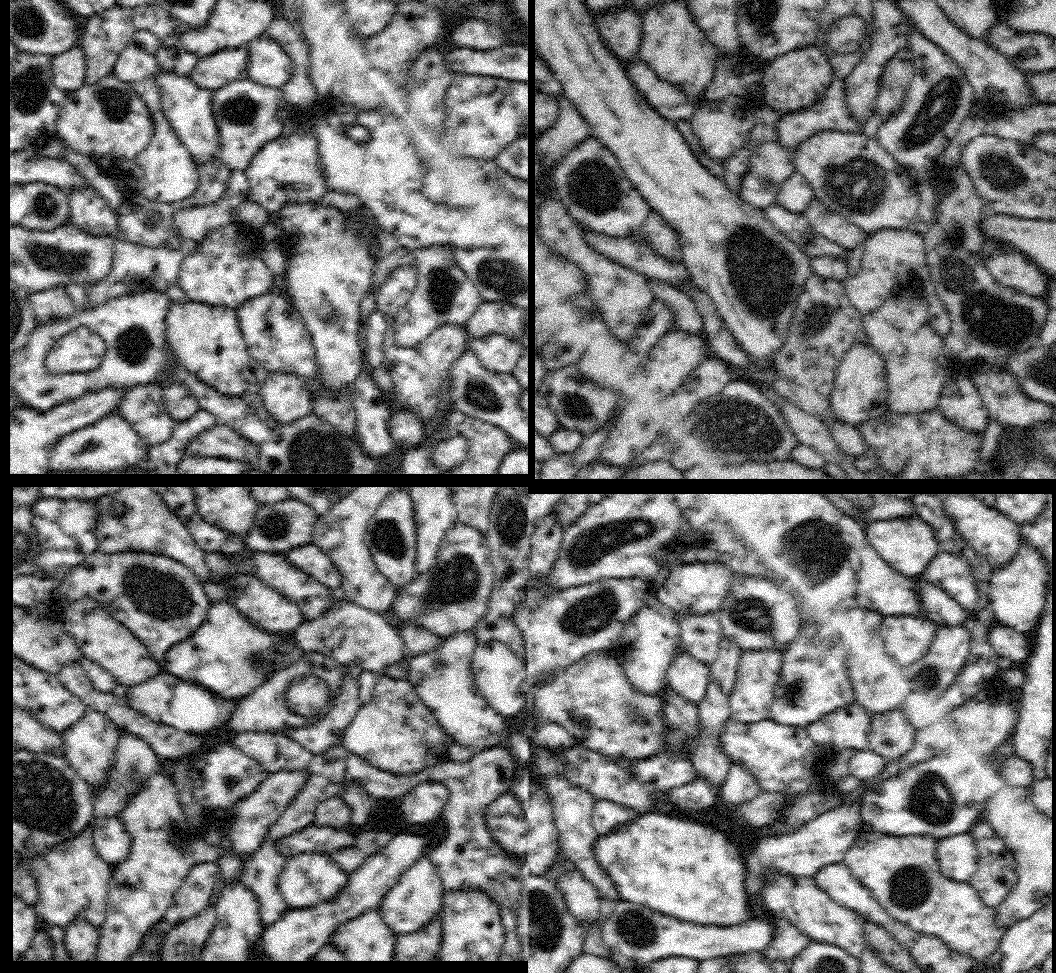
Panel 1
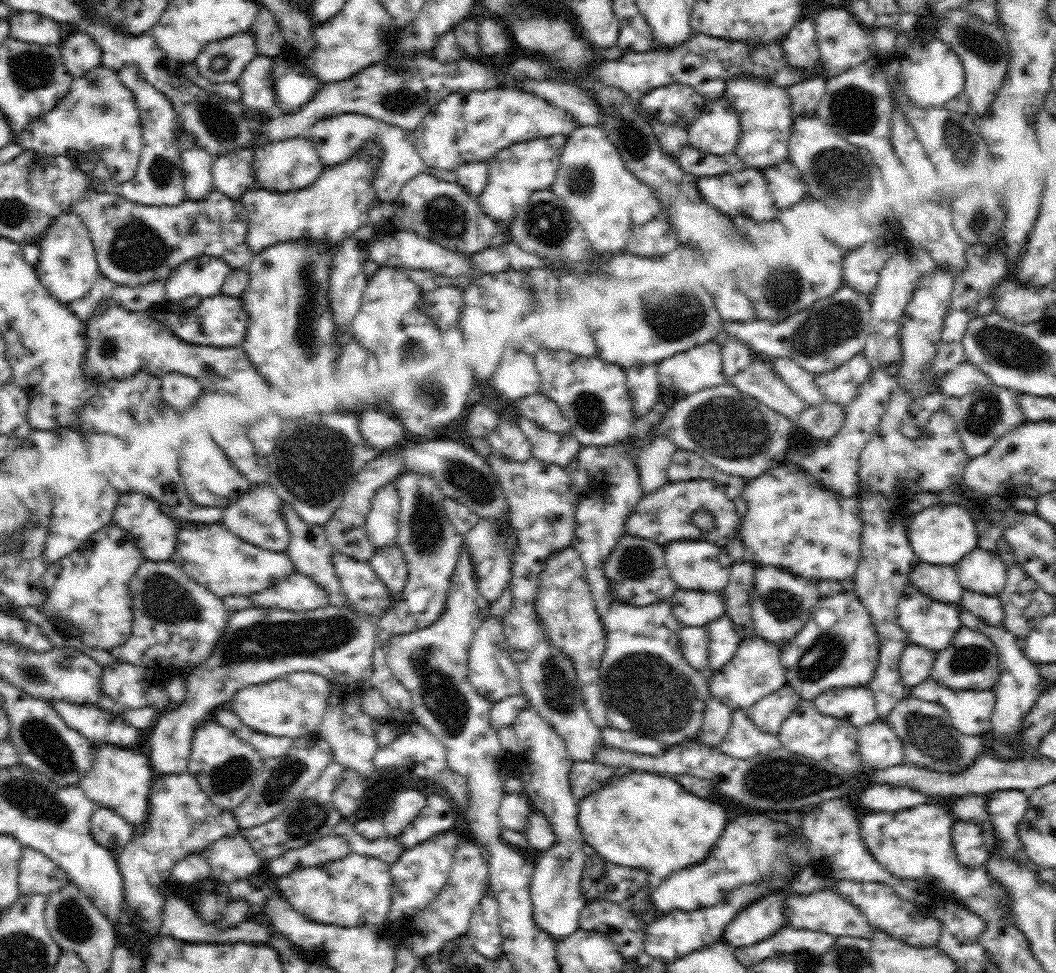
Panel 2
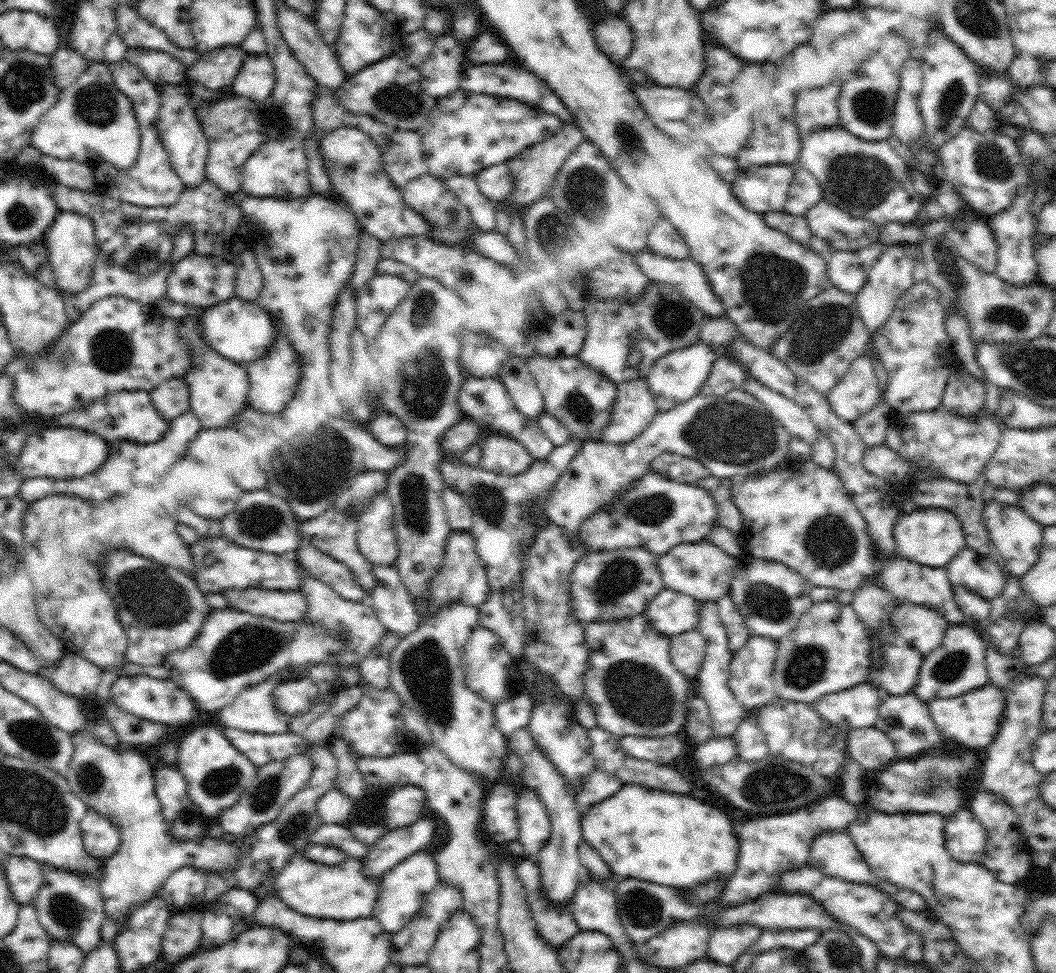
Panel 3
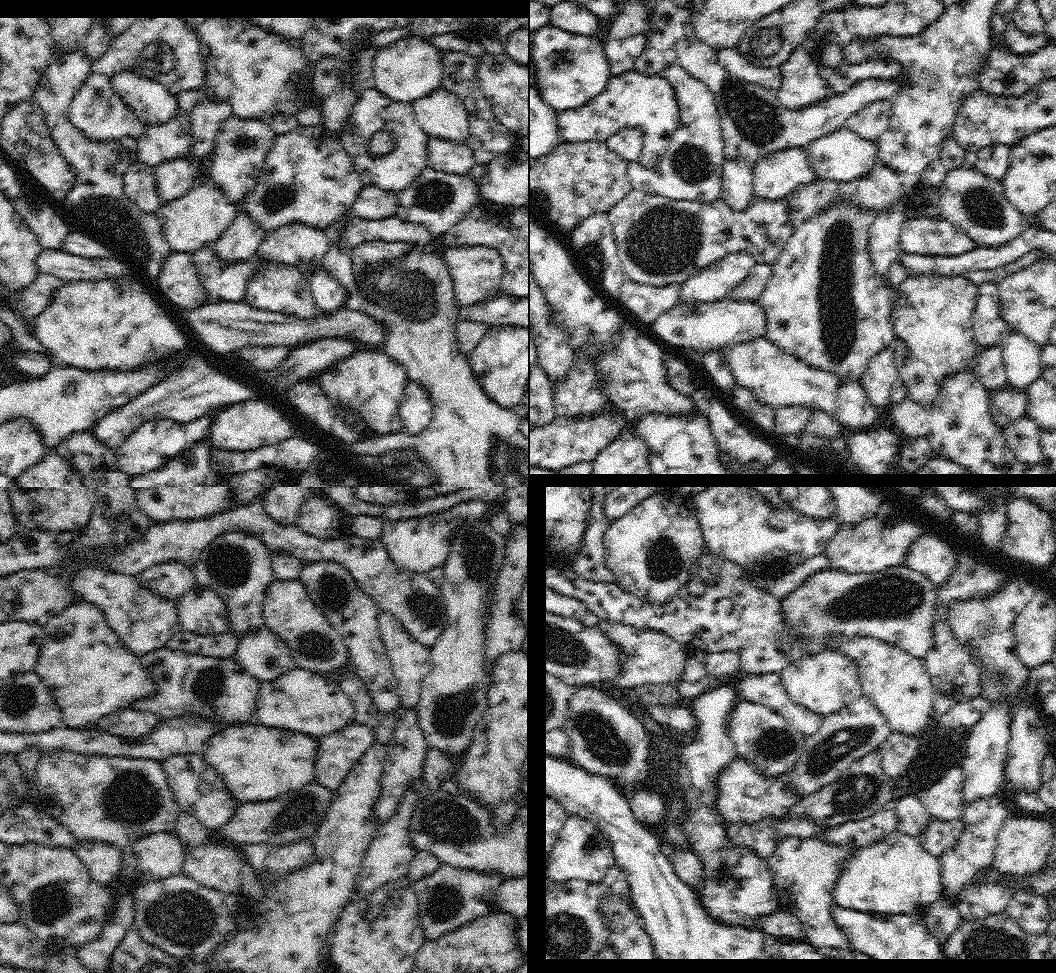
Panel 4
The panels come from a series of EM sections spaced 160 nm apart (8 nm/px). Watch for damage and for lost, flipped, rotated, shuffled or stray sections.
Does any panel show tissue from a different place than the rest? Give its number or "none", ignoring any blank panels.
none

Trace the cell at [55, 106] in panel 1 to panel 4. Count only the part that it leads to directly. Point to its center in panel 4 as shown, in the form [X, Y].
[571, 71]

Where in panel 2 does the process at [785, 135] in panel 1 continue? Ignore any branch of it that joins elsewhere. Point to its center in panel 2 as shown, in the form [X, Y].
[806, 95]

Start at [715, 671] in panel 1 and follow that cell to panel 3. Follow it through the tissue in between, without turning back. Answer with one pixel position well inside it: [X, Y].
[738, 635]

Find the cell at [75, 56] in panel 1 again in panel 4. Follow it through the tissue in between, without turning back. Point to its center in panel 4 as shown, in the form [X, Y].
[627, 38]

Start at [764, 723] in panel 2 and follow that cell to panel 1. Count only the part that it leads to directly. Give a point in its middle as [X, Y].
[741, 787]

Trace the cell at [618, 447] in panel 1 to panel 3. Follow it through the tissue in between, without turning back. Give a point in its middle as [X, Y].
[634, 409]

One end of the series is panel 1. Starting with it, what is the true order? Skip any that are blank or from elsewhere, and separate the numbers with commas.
1, 3, 2, 4

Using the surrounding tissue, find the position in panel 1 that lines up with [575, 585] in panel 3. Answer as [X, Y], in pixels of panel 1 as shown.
[571, 603]

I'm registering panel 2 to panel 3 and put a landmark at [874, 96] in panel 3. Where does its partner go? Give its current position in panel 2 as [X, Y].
[858, 103]

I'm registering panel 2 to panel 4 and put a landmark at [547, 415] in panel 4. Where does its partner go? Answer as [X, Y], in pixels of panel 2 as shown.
[0, 443]

